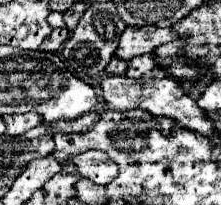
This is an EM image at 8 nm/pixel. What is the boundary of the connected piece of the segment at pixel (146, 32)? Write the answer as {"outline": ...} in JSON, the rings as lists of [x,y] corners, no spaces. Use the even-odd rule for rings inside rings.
{"outline":[[[144,26],[142,30],[126,28],[124,34],[120,36],[120,44],[118,44],[114,56],[128,62],[134,56],[150,54],[154,48],[168,44],[172,40],[178,40],[178,38],[180,36],[172,28],[158,28],[158,26]]]}

